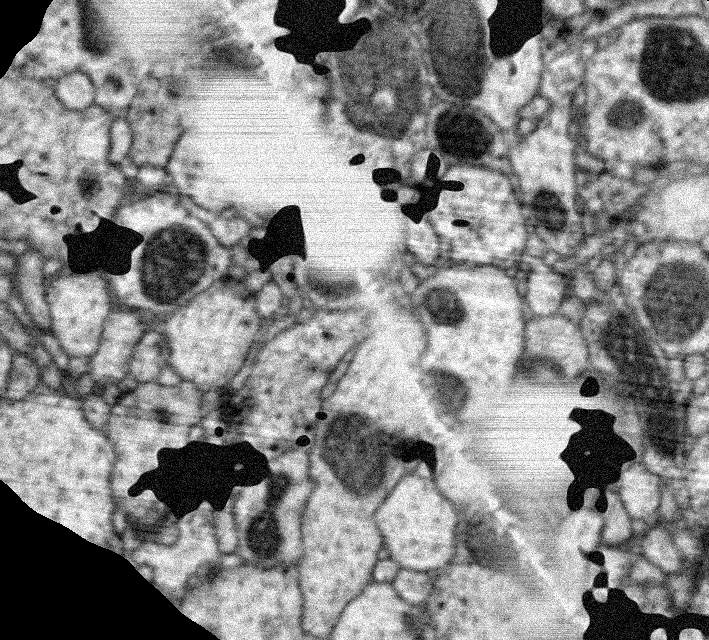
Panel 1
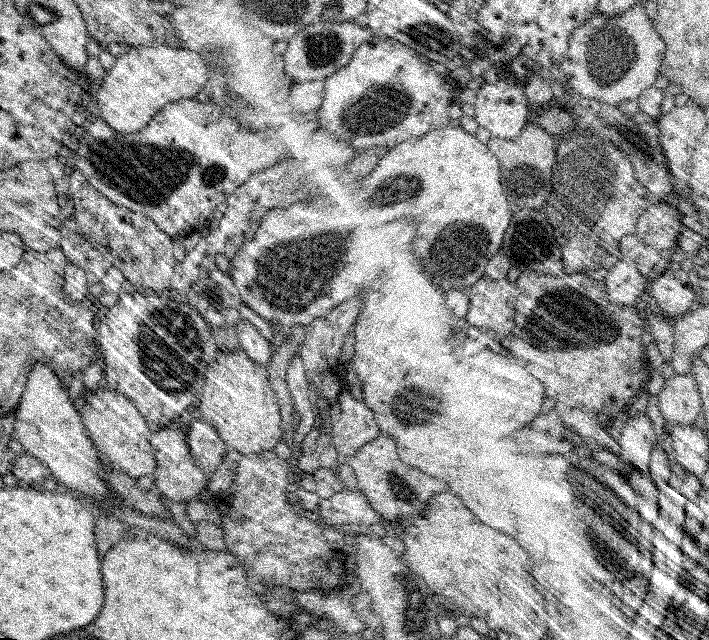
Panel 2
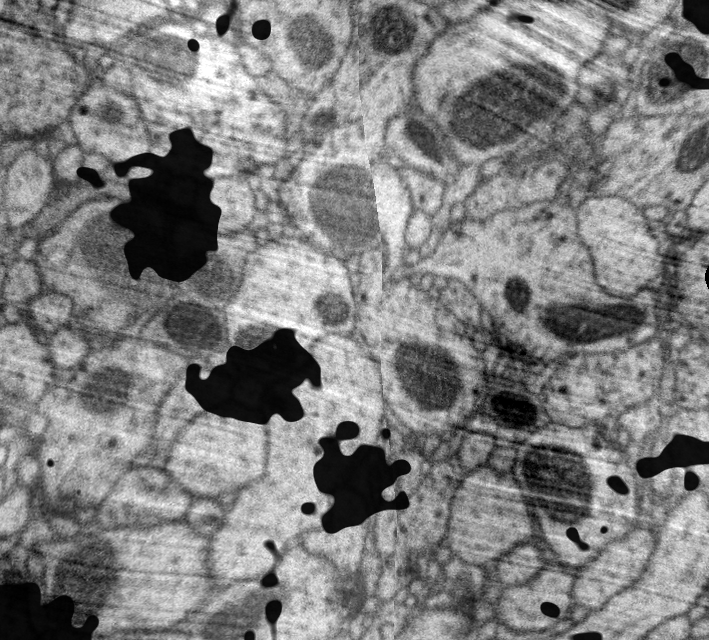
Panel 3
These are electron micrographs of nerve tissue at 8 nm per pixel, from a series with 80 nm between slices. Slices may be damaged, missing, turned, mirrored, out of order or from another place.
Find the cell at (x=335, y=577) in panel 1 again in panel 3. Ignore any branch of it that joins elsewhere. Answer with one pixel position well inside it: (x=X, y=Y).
(x=318, y=423)

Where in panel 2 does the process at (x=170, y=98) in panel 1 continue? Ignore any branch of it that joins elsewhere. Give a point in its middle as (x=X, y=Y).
(x=95, y=261)

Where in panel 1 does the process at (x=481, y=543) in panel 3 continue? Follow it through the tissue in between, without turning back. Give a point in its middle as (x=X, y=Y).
(x=210, y=338)

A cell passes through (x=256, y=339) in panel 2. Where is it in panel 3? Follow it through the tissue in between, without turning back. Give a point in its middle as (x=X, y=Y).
(x=475, y=449)

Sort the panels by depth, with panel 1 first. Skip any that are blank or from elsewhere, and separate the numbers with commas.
1, 2, 3

